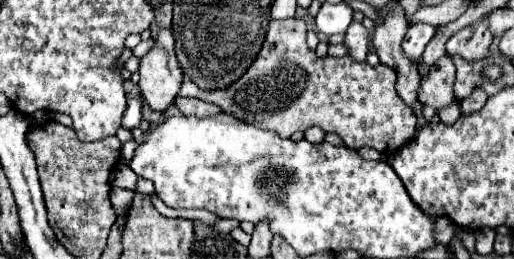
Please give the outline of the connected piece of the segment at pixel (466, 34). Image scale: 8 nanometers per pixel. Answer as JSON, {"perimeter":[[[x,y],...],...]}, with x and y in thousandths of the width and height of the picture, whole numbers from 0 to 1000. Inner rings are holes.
{"perimeter":[[[930,73],[914,104],[903,104],[887,135],[879,135],[868,166],[868,189],[875,212],[895,205],[907,236],[930,236],[949,212],[953,166],[957,127],[949,112],[949,89],[942,73]]]}

